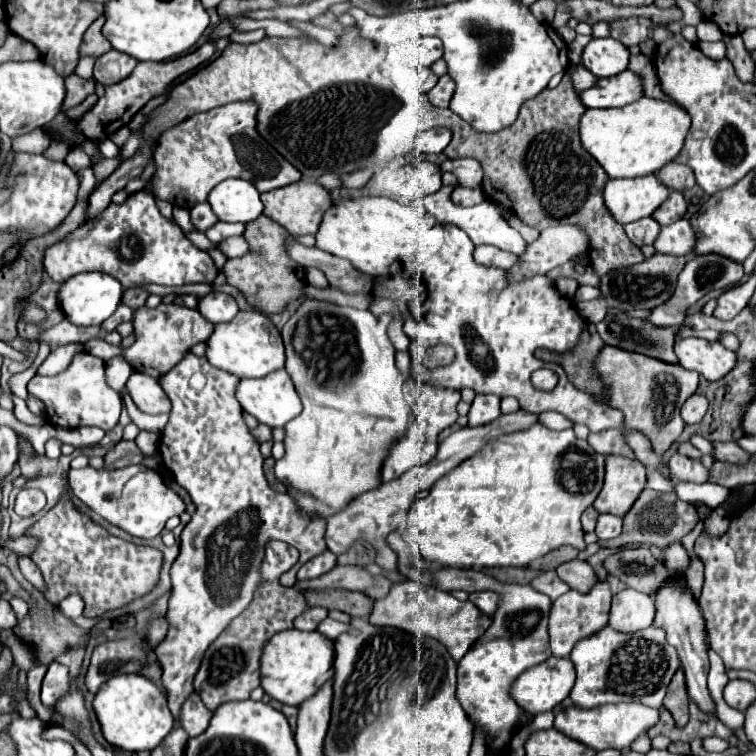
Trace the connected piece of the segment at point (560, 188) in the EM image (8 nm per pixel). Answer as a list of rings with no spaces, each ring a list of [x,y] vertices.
[[[572,66],[566,70],[556,88],[540,92],[536,100],[528,100],[528,104],[520,108],[520,114],[512,126],[494,134],[476,132],[468,122],[448,108],[438,110],[442,126],[452,130],[452,142],[446,146],[444,154],[448,158],[476,158],[484,170],[484,196],[494,204],[514,210],[522,222],[538,230],[544,230],[552,224],[586,226],[590,236],[588,254],[592,268],[598,276],[604,276],[612,270],[644,262],[646,258],[642,250],[632,244],[624,232],[624,226],[614,220],[604,204],[604,186],[608,182],[608,174],[580,142],[578,126],[586,106],[580,102],[580,96],[572,86],[570,70]]]

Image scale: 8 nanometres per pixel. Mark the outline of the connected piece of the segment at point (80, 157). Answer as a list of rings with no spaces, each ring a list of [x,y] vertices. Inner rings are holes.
[[[78,148],[70,150],[64,162],[66,162],[72,170],[76,170],[76,172],[82,170],[82,168],[90,168],[90,166],[92,166],[92,160],[90,160],[82,150],[78,150]]]

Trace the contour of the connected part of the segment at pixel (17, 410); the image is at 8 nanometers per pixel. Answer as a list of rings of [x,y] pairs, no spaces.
[[[12,394],[13,400],[13,412],[16,414],[16,418],[20,420],[20,422],[24,422],[24,424],[44,424],[38,416],[34,416],[30,410],[28,410],[28,406],[26,406],[26,402]]]

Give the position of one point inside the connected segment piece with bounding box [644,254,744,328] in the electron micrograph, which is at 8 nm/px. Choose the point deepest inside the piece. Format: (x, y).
(703, 272)

